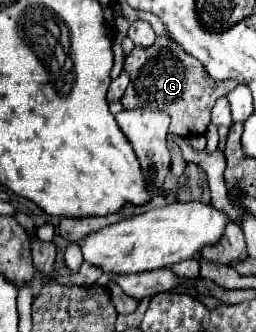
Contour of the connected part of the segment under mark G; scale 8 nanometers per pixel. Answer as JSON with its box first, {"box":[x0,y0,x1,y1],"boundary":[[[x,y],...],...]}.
{"box":[122,35,238,137],"boundary":[[[158,35],[150,47],[134,47],[124,61],[124,69],[130,73],[130,85],[122,97],[124,109],[168,113],[172,119],[170,133],[178,137],[204,135],[210,125],[210,111],[216,99],[238,85],[236,81],[212,81],[206,67],[166,35]]]}

